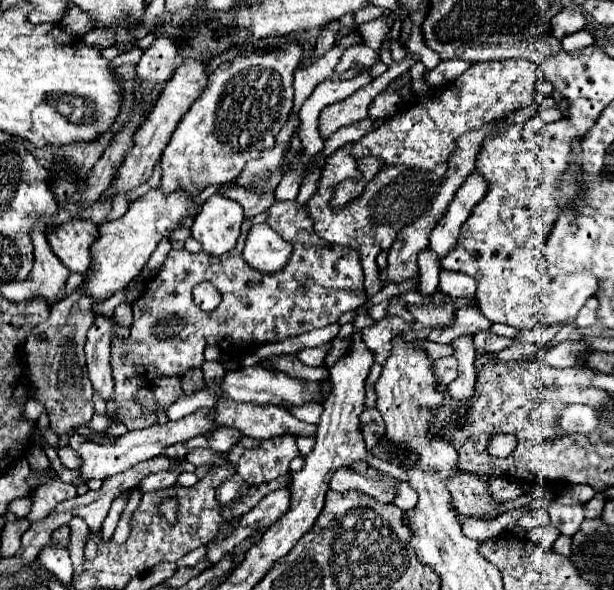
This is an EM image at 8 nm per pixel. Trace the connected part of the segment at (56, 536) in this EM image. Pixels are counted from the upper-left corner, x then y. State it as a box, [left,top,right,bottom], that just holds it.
[52,524,72,550]

